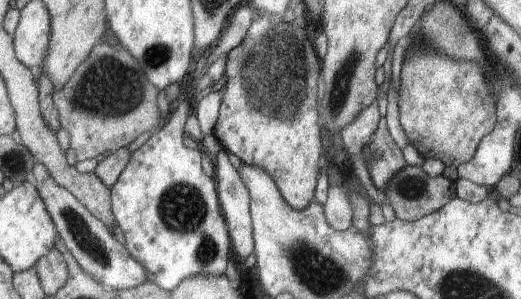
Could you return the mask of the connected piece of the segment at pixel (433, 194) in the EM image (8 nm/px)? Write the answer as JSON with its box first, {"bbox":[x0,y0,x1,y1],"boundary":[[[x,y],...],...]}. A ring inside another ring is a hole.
{"bbox":[382,164,455,222],"boundary":[[[405,164],[385,182],[382,192],[385,194],[385,203],[391,205],[394,216],[398,220],[408,222],[418,220],[420,217],[442,208],[451,199],[455,199],[455,183],[441,174],[431,178],[421,167]]]}

